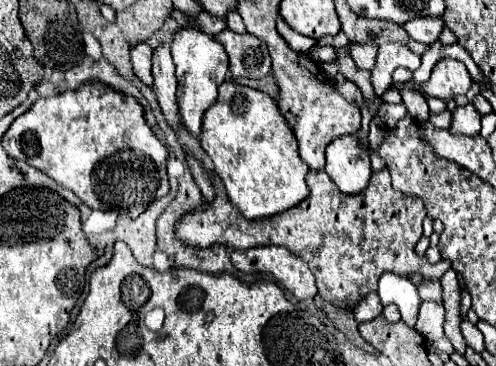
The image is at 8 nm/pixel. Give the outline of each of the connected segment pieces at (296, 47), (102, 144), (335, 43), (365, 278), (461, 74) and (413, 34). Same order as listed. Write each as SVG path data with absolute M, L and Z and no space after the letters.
M278 16L278 18L276 18L276 30L280 32L280 36L286 40L286 44L288 44L294 52L308 54L308 50L316 44L316 40L314 40L314 38L302 36L302 34L294 32L292 28L288 28L288 24L282 20L282 16Z
M94 80L94 82L86 82L82 84L78 90L68 90L68 92L62 92L58 96L52 96L52 98L38 98L32 108L28 112L24 112L22 116L18 116L14 120L14 124L8 128L8 132L4 134L2 138L2 146L4 150L14 156L16 160L24 160L28 162L30 166L38 168L40 172L48 174L50 178L54 178L58 184L70 188L74 194L78 194L82 198L82 202L90 208L98 208L98 210L116 210L116 212L128 212L132 210L132 216L140 216L154 200L162 198L168 194L170 190L170 184L168 184L168 176L166 176L166 158L168 158L168 150L166 146L154 136L154 132L150 130L150 126L146 124L146 118L144 118L144 106L134 98L134 96L128 96L128 94L122 94L110 86L106 86L104 82L100 80Z
M343 31L338 33L338 36L328 36L328 38L320 38L318 40L318 46L324 46L324 44L328 44L328 46L332 46L332 48L342 48L342 46L346 46L348 44L348 38L346 38L346 34Z
M324 170L312 172L312 192L300 206L254 222L244 220L240 210L230 204L216 174L212 174L212 180L216 200L178 222L176 234L180 240L196 248L208 248L212 244L224 244L234 250L284 246L310 266L316 276L320 296L334 306L354 308L364 296L376 292L378 278L384 272L400 276L422 274L426 278L440 280L440 276L452 268L450 262L430 264L426 256L418 256L414 252L422 238L422 220L426 216L424 202L416 196L396 192L386 170L374 172L368 188L354 196L342 194Z
M444 58L434 66L430 80L424 86L420 86L420 92L448 102L458 94L466 94L470 86L472 86L472 78L466 66L458 60Z
M422 16L422 18L410 20L408 24L404 24L404 30L410 34L410 38L416 42L422 42L422 44L434 44L438 40L442 28L444 28L442 16L438 16L438 18Z

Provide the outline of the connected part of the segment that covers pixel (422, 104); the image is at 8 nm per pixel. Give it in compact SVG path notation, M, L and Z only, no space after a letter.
M392 80L392 84L394 84L394 86L400 90L402 100L404 100L404 104L406 104L408 112L410 112L410 114L412 114L416 120L420 120L420 122L428 120L430 110L428 110L428 104L426 104L424 96L422 96L420 92L414 92L414 90L412 90L408 84L396 82L396 80Z

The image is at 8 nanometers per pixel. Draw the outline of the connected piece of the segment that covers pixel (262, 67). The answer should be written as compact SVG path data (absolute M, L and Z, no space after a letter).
M224 30L216 36L230 56L230 74L232 78L262 78L270 72L268 48L262 40L252 34L236 34Z

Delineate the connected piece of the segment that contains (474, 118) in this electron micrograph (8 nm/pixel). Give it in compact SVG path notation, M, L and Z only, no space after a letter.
M470 102L466 106L458 106L452 112L450 132L460 134L460 136L478 136L480 134L480 114L476 112L476 108Z

